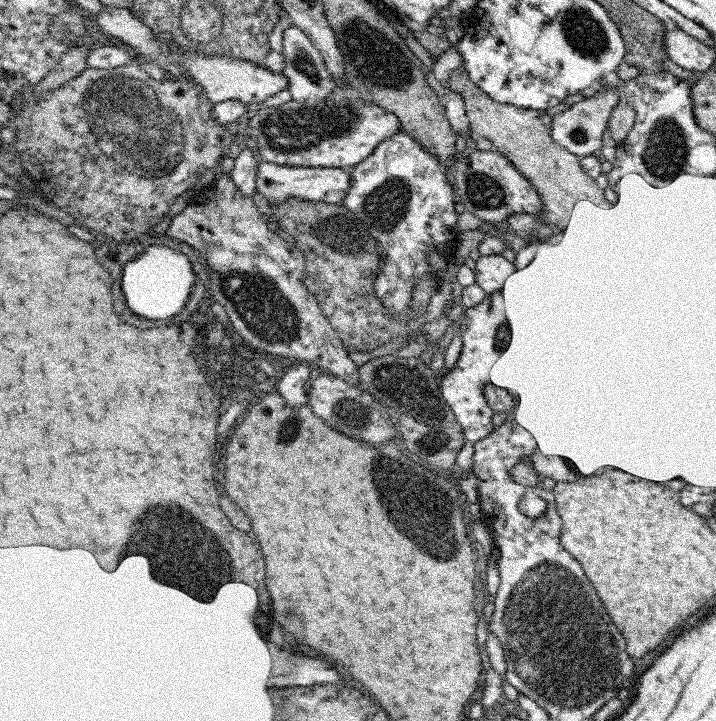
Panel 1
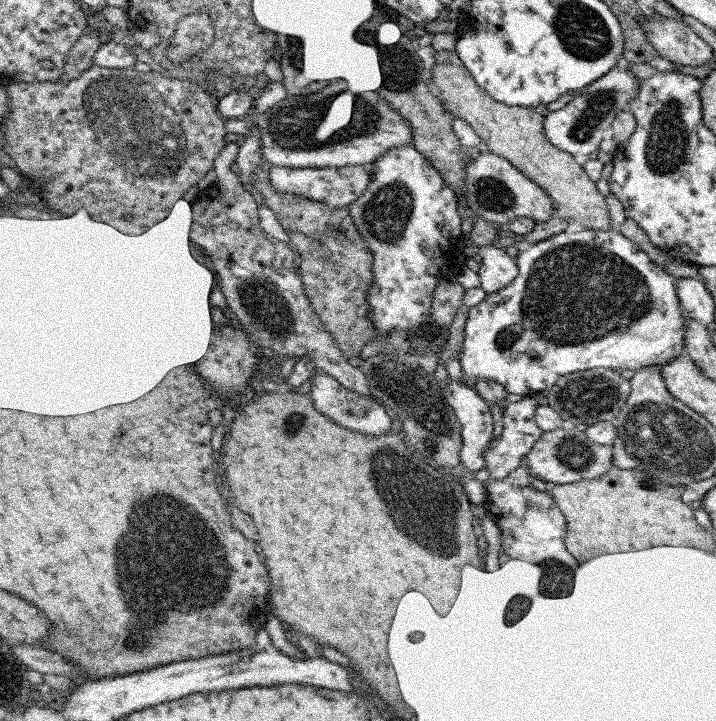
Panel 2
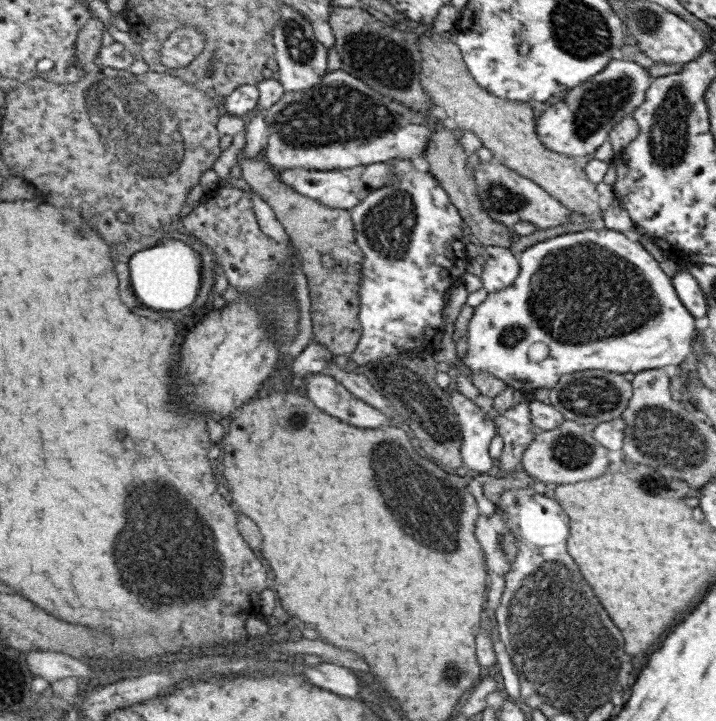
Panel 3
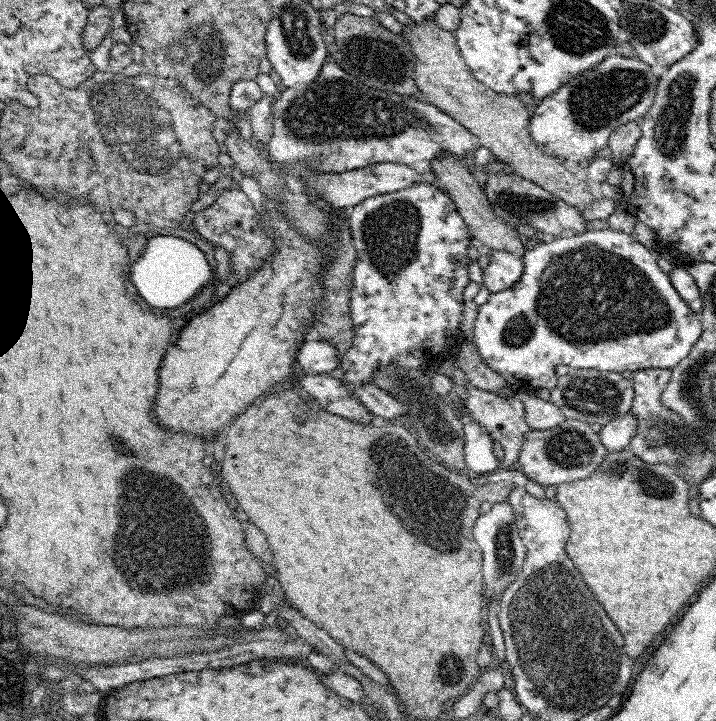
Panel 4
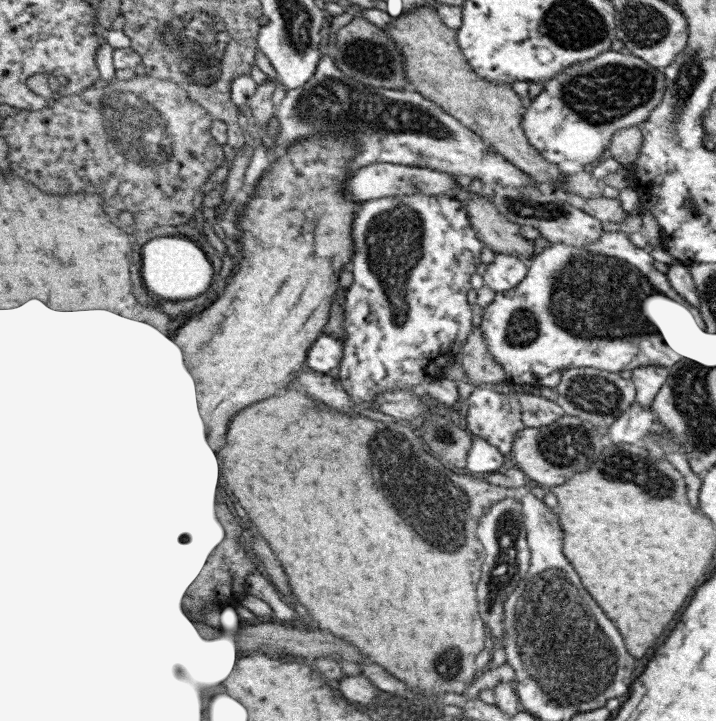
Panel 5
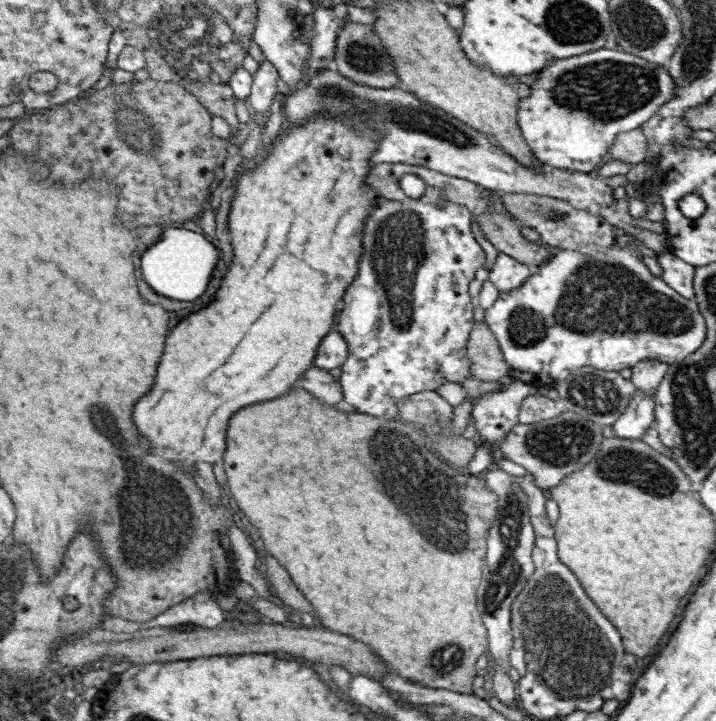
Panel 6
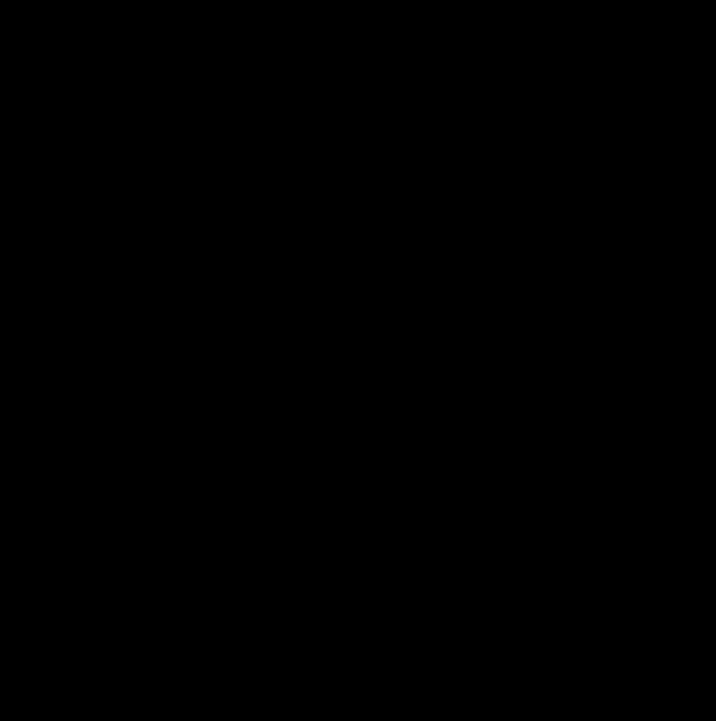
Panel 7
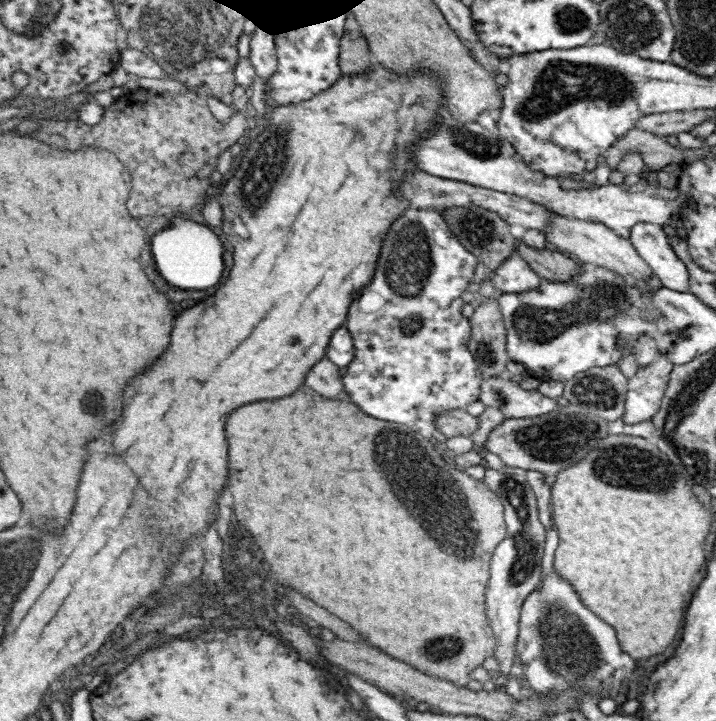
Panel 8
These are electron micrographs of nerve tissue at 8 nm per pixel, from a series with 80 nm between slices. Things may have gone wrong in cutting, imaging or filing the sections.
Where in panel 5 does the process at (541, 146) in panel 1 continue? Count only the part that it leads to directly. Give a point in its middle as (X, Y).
(437, 68)

